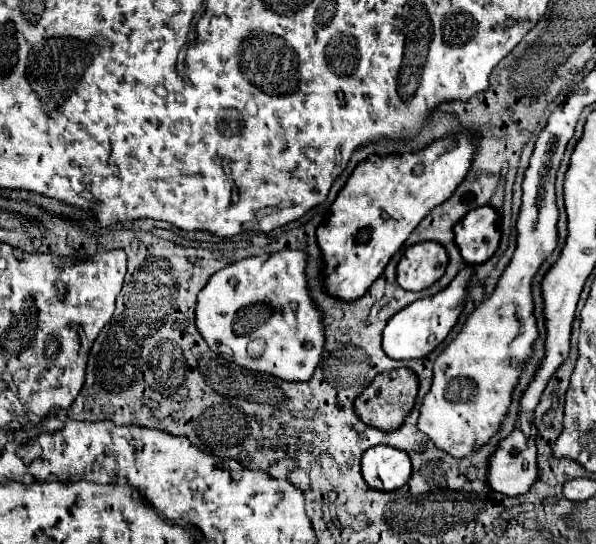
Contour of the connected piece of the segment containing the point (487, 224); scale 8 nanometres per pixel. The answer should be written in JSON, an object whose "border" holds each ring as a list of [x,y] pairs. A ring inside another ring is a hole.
{"border":[[[493,206],[475,208],[455,224],[455,242],[467,264],[487,262],[499,246],[499,212]]]}

